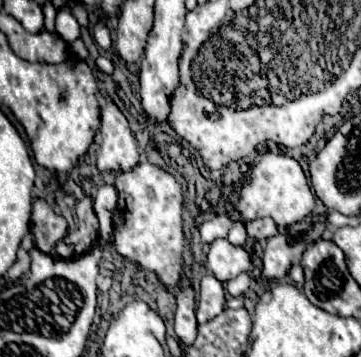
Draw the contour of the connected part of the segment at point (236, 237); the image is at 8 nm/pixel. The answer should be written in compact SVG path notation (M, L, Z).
M237 220L237 222L233 224L233 228L229 230L227 238L229 238L229 240L231 240L233 244L239 244L239 246L243 246L243 244L245 244L245 240L247 240L247 232L245 232L245 224L243 224L241 220Z

